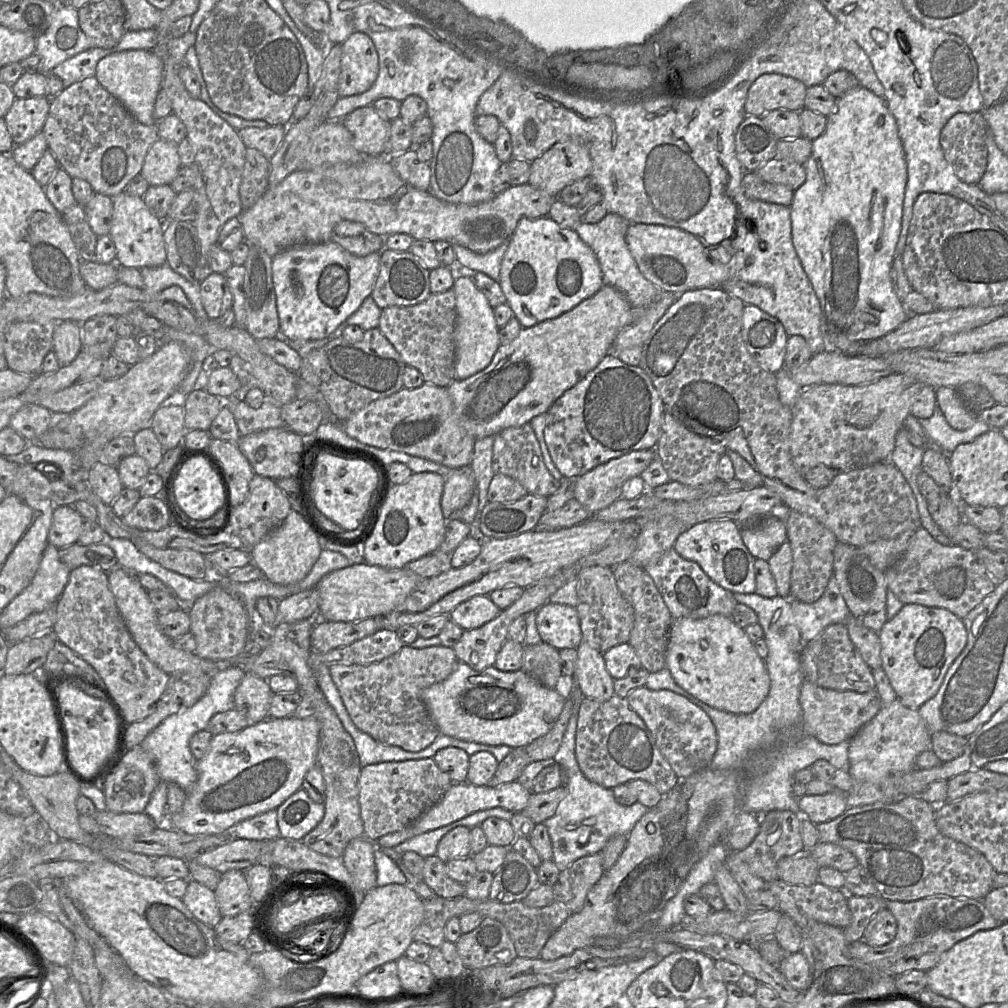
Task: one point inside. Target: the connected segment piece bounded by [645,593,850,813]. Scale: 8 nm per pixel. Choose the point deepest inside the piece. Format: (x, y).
(774, 729)

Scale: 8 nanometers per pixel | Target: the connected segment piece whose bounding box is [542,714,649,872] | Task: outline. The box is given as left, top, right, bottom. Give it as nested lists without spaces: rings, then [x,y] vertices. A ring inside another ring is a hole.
[[[572,714],[561,746],[553,758],[567,774],[569,793],[560,803],[555,815],[542,823],[548,829],[552,842],[553,861],[560,872],[582,857],[601,852],[613,836],[628,835],[639,819],[649,810],[639,802],[631,806],[619,804],[615,800],[612,789],[601,787],[585,777],[576,759],[576,730],[577,714]],[[591,817],[595,818],[595,824],[583,825],[583,821]],[[567,825],[572,825],[576,829],[567,830]]]

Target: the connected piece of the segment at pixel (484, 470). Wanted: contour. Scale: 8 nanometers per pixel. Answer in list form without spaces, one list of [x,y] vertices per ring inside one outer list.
[[[486,436],[475,441],[470,468],[478,490],[478,510],[481,512],[488,502],[488,490],[493,476],[492,450],[494,436]]]

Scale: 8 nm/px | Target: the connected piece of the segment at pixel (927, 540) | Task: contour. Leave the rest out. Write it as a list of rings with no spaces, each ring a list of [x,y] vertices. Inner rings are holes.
[[[919,527],[905,552],[885,572],[887,588],[904,605],[944,608],[963,620],[997,586],[975,552],[958,545],[944,546]]]

